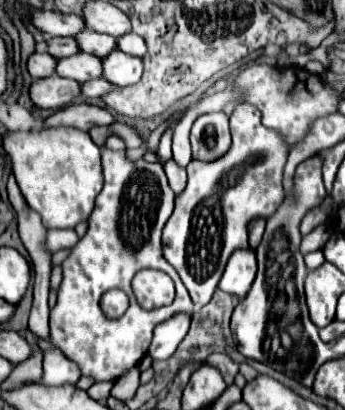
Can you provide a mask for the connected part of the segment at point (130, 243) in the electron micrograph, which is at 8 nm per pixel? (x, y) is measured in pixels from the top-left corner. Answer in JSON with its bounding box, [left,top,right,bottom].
[50,146,194,382]

